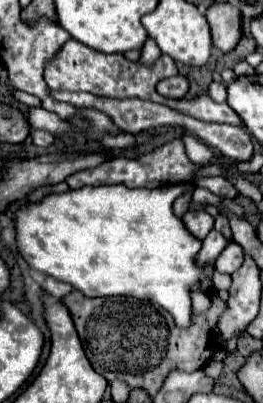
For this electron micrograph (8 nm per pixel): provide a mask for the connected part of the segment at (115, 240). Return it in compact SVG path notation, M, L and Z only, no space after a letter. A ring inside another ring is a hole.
M116 184L68 190L64 194L48 194L40 204L28 204L16 214L16 240L20 254L34 270L60 282L68 282L74 290L80 290L88 298L126 294L134 298L146 298L168 310L174 316L176 326L188 328L192 324L192 286L198 284L206 296L214 292L214 262L206 262L204 266L196 262L202 240L194 238L172 210L173 202L188 188L194 189L194 184L174 184L154 190L130 190L122 184Z

